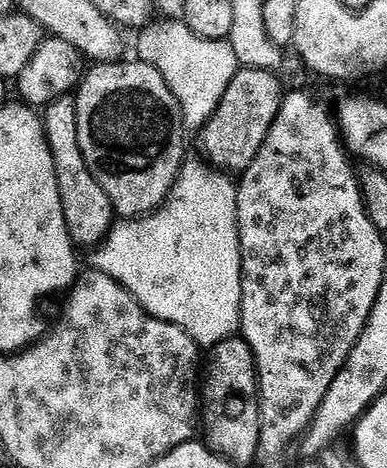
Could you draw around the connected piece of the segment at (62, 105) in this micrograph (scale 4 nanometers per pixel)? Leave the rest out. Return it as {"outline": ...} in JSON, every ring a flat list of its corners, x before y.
{"outline":[[66,95,56,98,42,110,43,134,47,137,49,151,53,155,53,167,57,171,57,187,61,195,61,207,65,211,65,223,76,246,94,247,111,232,117,214,109,203,109,195,101,191,97,179,85,167,81,147,77,143,77,111,75,97]]}

